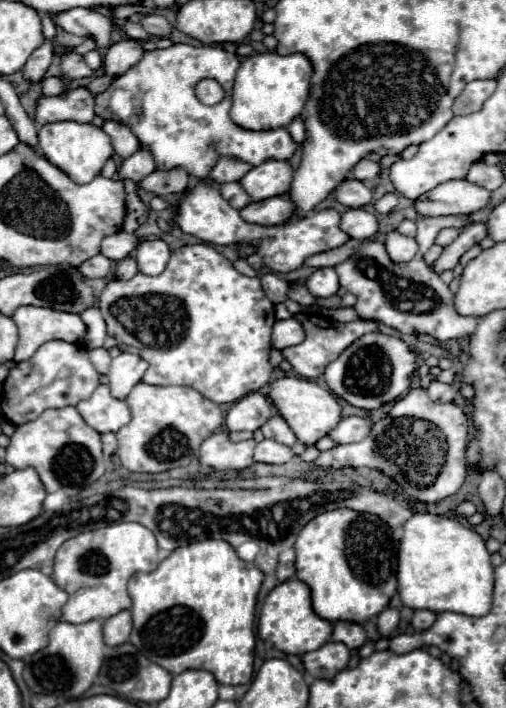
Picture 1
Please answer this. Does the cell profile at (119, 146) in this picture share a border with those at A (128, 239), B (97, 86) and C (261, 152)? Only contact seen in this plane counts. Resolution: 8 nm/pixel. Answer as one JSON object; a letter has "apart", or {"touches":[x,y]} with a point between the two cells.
{"A":"apart","B":"apart","C":{"touches":[128,127]}}

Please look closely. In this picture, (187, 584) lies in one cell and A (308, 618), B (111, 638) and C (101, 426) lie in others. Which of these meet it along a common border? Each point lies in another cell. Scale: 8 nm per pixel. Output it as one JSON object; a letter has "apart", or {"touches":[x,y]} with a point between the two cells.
{"A":{"touches":[255,624]},"B":{"touches":[131,622]},"C":"apart"}

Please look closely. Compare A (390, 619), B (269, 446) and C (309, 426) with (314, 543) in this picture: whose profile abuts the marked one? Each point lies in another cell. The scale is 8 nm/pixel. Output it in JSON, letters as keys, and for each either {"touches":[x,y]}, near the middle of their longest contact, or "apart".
{"A":{"touches":[381,611]},"B":"apart","C":"apart"}

